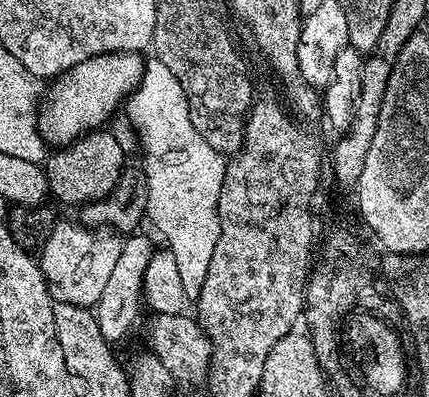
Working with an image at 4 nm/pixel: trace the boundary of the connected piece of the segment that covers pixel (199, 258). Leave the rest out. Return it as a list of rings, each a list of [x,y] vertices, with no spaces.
[[[155,59],[145,60],[140,85],[127,98],[127,109],[144,148],[142,168],[148,184],[147,220],[152,220],[153,227],[168,240],[165,241],[167,248],[172,250],[182,274],[182,287],[186,287],[189,299],[195,299],[208,274],[210,259],[214,259],[214,247],[220,234],[216,201],[222,191],[225,158],[220,158],[218,150],[194,131],[188,97],[170,65]]]

